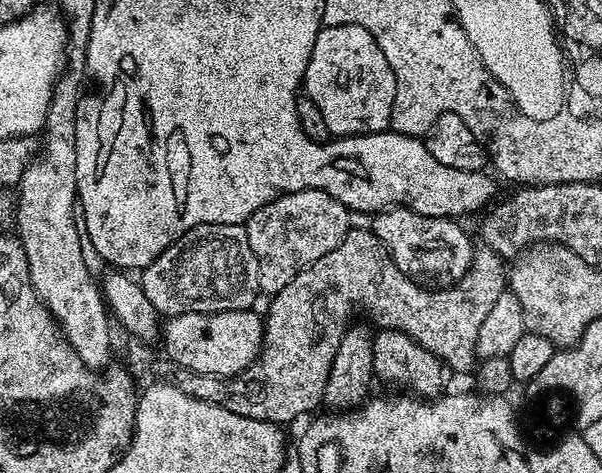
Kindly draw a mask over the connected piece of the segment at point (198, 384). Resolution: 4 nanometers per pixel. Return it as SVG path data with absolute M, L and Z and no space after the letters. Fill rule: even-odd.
M351 228L347 236L339 244L339 248L331 248L327 256L319 256L315 264L306 266L279 293L272 295L269 315L264 315L265 343L261 346L259 356L252 362L244 374L236 378L222 380L212 376L193 376L188 380L187 389L197 398L206 398L209 402L218 402L239 416L247 416L251 420L286 424L301 418L304 414L312 415L318 405L322 405L325 396L325 385L331 372L331 360L335 360L335 352L339 352L339 344L346 330L351 325L353 310L361 306L361 310L370 318L374 327L382 330L398 330L411 340L423 344L427 352L435 352L458 375L474 369L477 357L477 341L479 328L487 317L487 312L495 305L495 300L507 290L507 262L493 250L481 248L473 255L473 263L469 271L457 281L456 286L429 288L420 290L418 283L409 275L399 272L393 262L393 255L385 249L385 245L373 234L372 229L357 230Z

